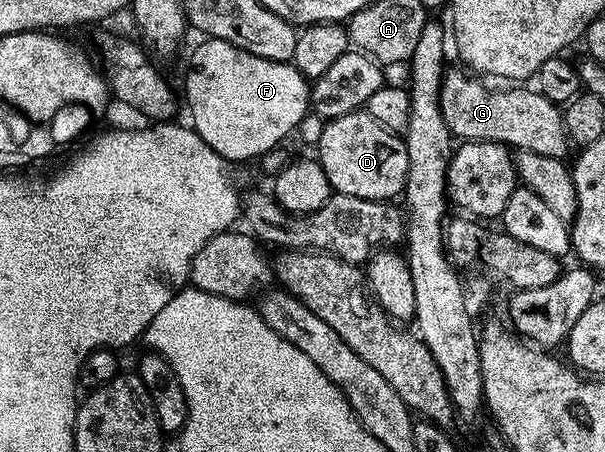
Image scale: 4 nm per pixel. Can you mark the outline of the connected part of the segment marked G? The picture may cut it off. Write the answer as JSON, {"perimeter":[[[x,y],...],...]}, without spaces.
{"perimeter":[[[450,67],[445,70],[442,90],[438,96],[444,123],[448,123],[455,138],[462,141],[499,141],[502,145],[523,153],[569,158],[572,142],[566,135],[563,110],[557,104],[548,100],[534,87],[489,89],[485,80],[470,81],[471,74],[465,68],[457,68]]]}

